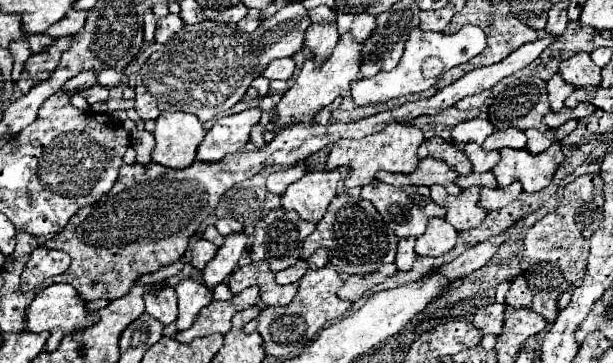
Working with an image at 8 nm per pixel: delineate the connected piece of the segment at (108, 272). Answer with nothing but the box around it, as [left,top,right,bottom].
[45,34,555,300]

